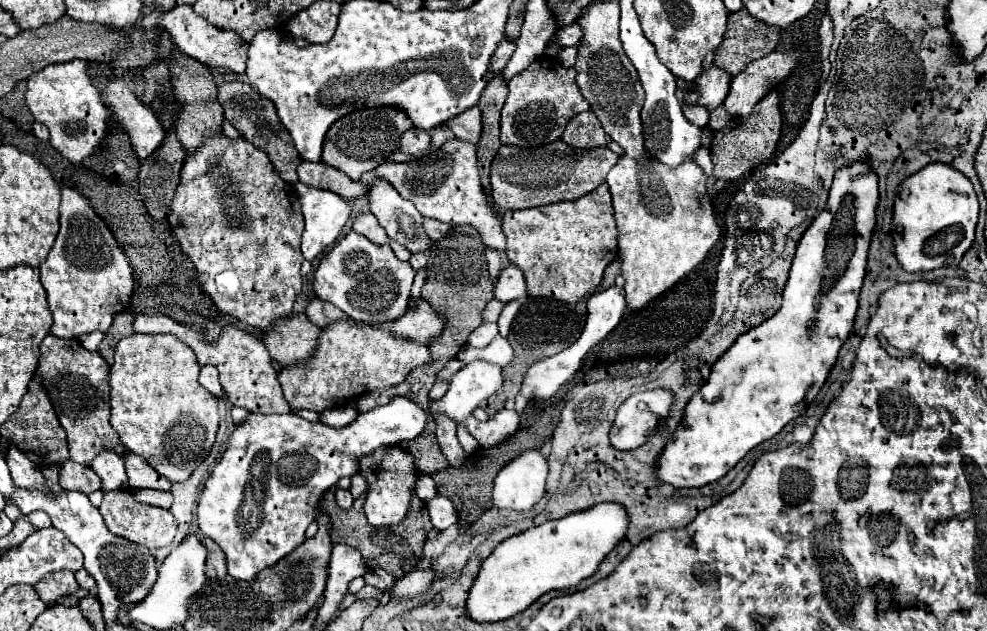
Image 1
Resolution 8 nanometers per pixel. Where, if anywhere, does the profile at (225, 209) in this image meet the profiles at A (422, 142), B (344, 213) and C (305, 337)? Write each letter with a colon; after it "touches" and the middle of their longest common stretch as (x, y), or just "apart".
A: apart
B: touches (303, 219)
C: touches (274, 323)

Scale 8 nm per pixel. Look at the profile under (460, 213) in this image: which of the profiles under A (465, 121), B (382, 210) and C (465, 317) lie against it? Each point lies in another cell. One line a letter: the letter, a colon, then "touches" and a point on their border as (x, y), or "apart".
A: touches (464, 141)
B: touches (401, 195)
C: touches (475, 229)

